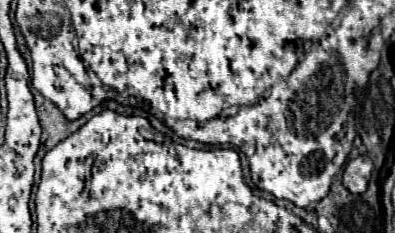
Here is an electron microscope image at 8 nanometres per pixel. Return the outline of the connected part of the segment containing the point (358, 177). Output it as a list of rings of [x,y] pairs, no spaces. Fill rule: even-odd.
[[[357,156],[355,160],[349,160],[343,170],[343,186],[351,194],[363,194],[367,190],[371,170],[373,162],[369,156]]]

